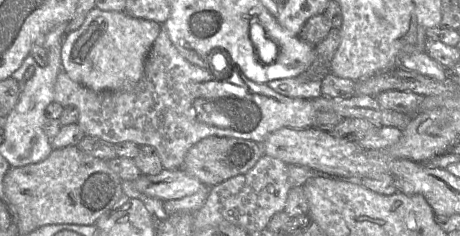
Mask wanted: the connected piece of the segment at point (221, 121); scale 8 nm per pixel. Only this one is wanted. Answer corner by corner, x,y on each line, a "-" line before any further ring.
161,24
161,29
158,37
156,38
149,55
145,62
143,76
136,84
136,86
129,91
94,91
91,90
69,78
69,76
61,70
58,74
57,81
54,87
54,101
61,104
63,107
73,106
79,111
79,120
78,124
84,133
88,136
98,137
106,142
111,144
118,144
122,142
134,142
139,146
149,145
154,147
159,154
161,163
166,170
178,170
181,169
186,153
188,150
198,143
199,141
212,137
234,137
240,139
247,139
258,142
262,142
273,132
281,128
293,128
293,129
305,129
313,126
314,120
319,113
318,110
314,107
312,99
303,99
303,98
290,98
284,95
281,95
274,90
272,90
267,84
256,83
248,79
239,69
233,68
226,79
220,80
214,77
214,75
206,68
199,67
187,61
177,50
175,45
172,43
169,34
164,26

